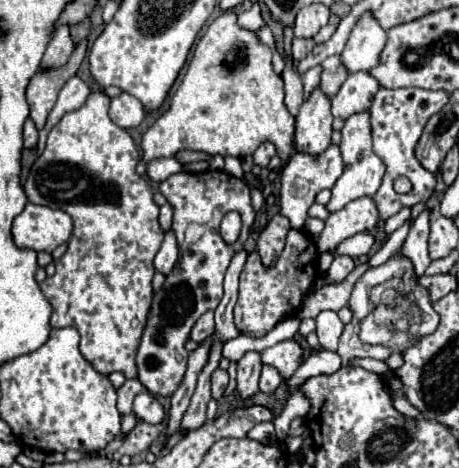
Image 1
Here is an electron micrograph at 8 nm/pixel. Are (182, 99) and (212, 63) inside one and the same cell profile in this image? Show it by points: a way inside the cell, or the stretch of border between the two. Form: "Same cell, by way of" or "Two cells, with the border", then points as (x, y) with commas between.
Same cell, by way of (196, 78)

